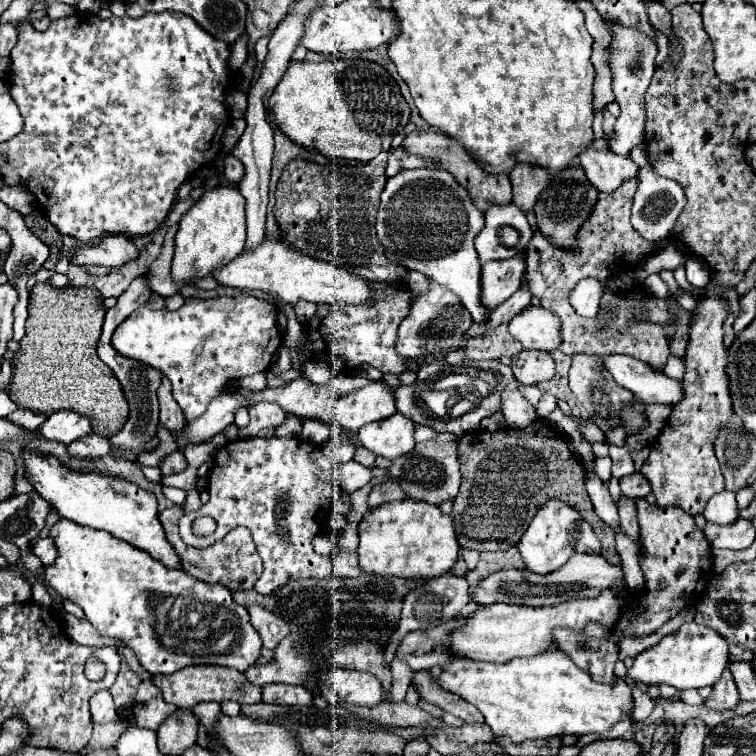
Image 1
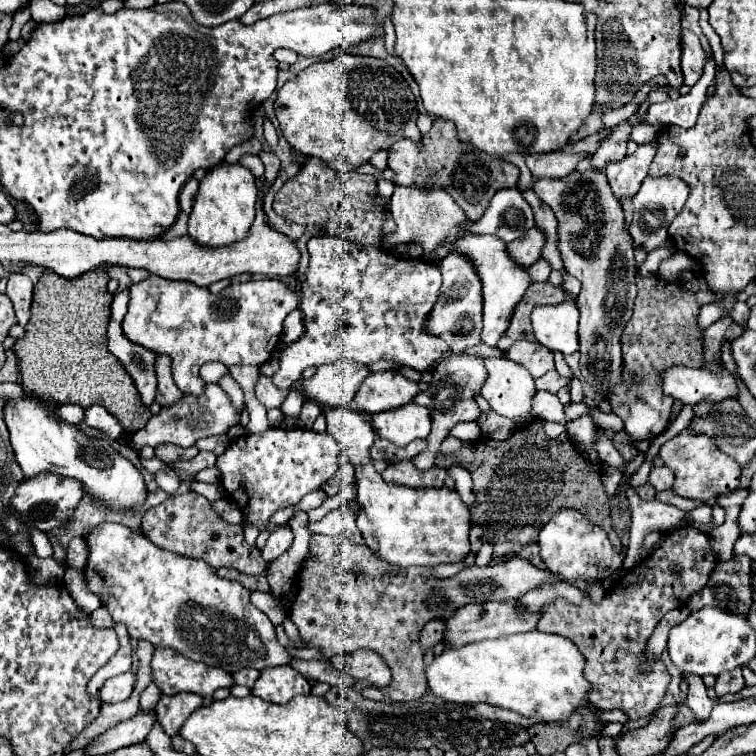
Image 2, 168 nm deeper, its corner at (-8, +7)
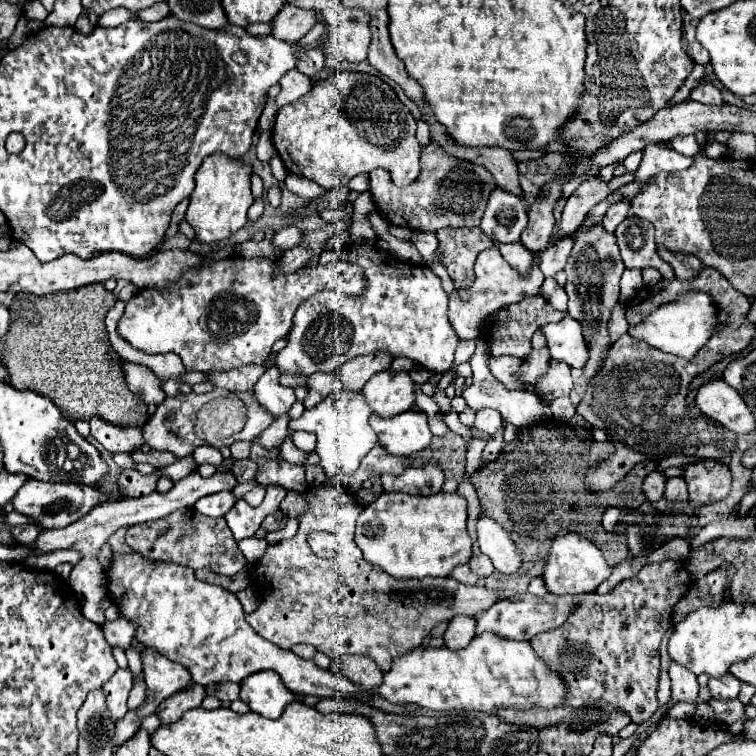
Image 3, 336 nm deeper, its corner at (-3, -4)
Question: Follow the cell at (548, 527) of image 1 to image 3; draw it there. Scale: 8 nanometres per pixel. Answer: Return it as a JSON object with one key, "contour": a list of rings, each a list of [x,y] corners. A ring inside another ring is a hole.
{"contour":[[[566,532],[558,534],[550,546],[548,562],[544,566],[544,582],[546,588],[558,596],[582,594],[582,592],[594,592],[610,576],[610,572],[612,568],[606,564],[600,548],[594,542],[590,542],[580,534]]]}

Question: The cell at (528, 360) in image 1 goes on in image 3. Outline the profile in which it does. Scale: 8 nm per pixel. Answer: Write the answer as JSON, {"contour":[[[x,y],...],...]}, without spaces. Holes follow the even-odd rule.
{"contour":[[[498,356],[498,358],[490,358],[490,372],[506,384],[506,388],[512,390],[522,390],[524,384],[520,380],[514,378],[514,374],[518,372],[518,368],[522,366],[522,360],[514,358],[514,356]]]}

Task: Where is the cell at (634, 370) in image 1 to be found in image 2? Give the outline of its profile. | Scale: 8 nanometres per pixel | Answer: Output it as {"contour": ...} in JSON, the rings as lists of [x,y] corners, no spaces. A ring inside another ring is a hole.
{"contour":[[[671,367],[663,373],[663,389],[681,403],[717,403],[725,399],[737,399],[735,375],[721,367],[719,371]]]}

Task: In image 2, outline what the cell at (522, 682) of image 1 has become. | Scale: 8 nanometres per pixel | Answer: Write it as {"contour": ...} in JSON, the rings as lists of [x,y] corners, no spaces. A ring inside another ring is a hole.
{"contour":[[[537,629],[521,633],[521,635],[507,635],[487,641],[477,641],[471,645],[465,645],[463,649],[445,649],[441,655],[437,655],[427,665],[427,683],[429,689],[441,697],[443,701],[455,701],[455,703],[489,703],[495,707],[511,709],[527,717],[541,717],[545,723],[551,721],[565,721],[577,707],[587,705],[587,691],[589,681],[583,675],[585,659],[577,651],[575,645],[567,637],[561,635],[549,635],[541,633]]]}

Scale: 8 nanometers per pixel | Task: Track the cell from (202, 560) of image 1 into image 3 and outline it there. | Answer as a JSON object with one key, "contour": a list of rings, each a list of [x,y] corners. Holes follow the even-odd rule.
{"contour":[[[182,508],[154,522],[130,526],[126,532],[126,544],[150,560],[176,562],[190,568],[210,568],[216,574],[234,576],[246,568],[246,558],[238,548],[224,518],[210,518],[194,508]]]}

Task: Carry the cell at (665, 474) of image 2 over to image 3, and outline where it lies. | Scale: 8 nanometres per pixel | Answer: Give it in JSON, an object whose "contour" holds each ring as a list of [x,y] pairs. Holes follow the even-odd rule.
{"contour":[[[668,478],[666,490],[664,490],[664,500],[668,500],[668,502],[686,500],[686,482],[682,482],[680,478]]]}

